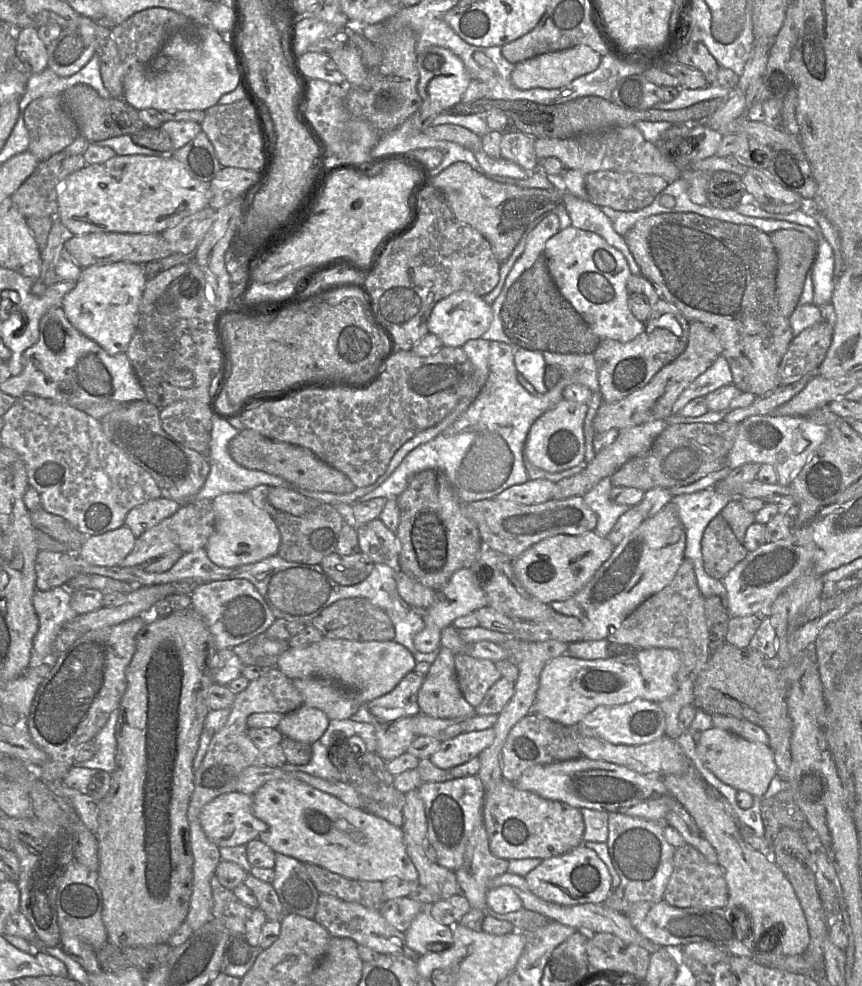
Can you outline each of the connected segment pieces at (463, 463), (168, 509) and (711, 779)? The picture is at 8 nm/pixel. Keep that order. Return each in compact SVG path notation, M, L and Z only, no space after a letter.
M491 341L489 374L475 400L449 428L409 452L386 481L356 502L397 497L414 475L429 469L441 472L463 503L491 499L514 485L527 482L524 446L532 424L564 398L563 390L567 385L582 383L588 385L592 392L599 392L599 379L593 354L542 352L546 365L561 369L562 379L545 394L534 396L517 379L518 371L514 364L514 351L517 349L517 346Z
M162 496L149 500L130 510L125 517L124 525L128 526L137 538L173 515L180 505L178 502Z
M685 558L671 583L640 604L625 618L619 627L612 629L606 639L610 643L631 645L641 649L672 649L679 654L680 667L676 675L676 691L668 698L659 702L665 715L665 735L677 741L692 767L706 784L727 799L734 811L733 818L739 824L750 827L757 836L764 836L764 825L760 810L760 803L763 797L753 796L753 804L750 808L739 808L736 804L738 791L722 782L709 771L702 764L697 754L694 734L712 728L712 716L704 710L697 708L695 718L688 729L680 727L678 720L680 710L686 705L694 704L693 684L695 676L710 657L709 632L704 609L705 599L698 588L693 563L691 560Z

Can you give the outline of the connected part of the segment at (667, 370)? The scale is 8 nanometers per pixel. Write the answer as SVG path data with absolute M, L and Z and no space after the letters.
M692 321L689 323L689 336L686 349L673 361L661 368L641 389L615 402L601 403L593 427L595 434L610 429L623 430L653 420L667 420L681 393L721 355L722 345L716 334L705 324Z

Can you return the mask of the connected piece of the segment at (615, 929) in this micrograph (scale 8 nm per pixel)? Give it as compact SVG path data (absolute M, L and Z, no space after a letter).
M505 872L502 875L499 875L493 878L488 883L488 889L494 889L501 886L509 886L511 887L517 895L521 898L523 903L523 908L527 910L532 910L535 912L539 912L550 920L557 921L559 923L572 926L578 930L583 930L589 934L596 933L611 933L618 936L620 939L625 941L626 943L636 944L644 949L646 949L650 954L658 951L661 945L658 945L648 938L644 937L640 934L632 925L630 919L625 915L625 913L617 912L609 907L607 907L604 903L585 903L578 905L560 905L554 902L549 902L540 897L536 896L528 887L528 884L525 880L525 877L519 876L516 874L511 874L509 872Z

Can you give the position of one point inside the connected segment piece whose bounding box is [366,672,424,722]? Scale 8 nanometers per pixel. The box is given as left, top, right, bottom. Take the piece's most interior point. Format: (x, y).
(402, 701)

